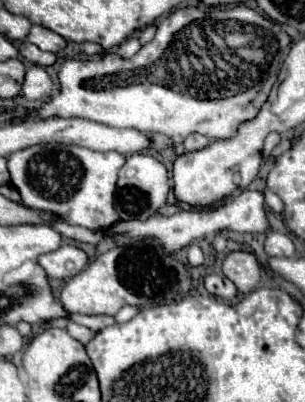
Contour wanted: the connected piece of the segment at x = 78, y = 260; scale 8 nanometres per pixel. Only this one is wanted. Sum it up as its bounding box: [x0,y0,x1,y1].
[38,244,88,280]

